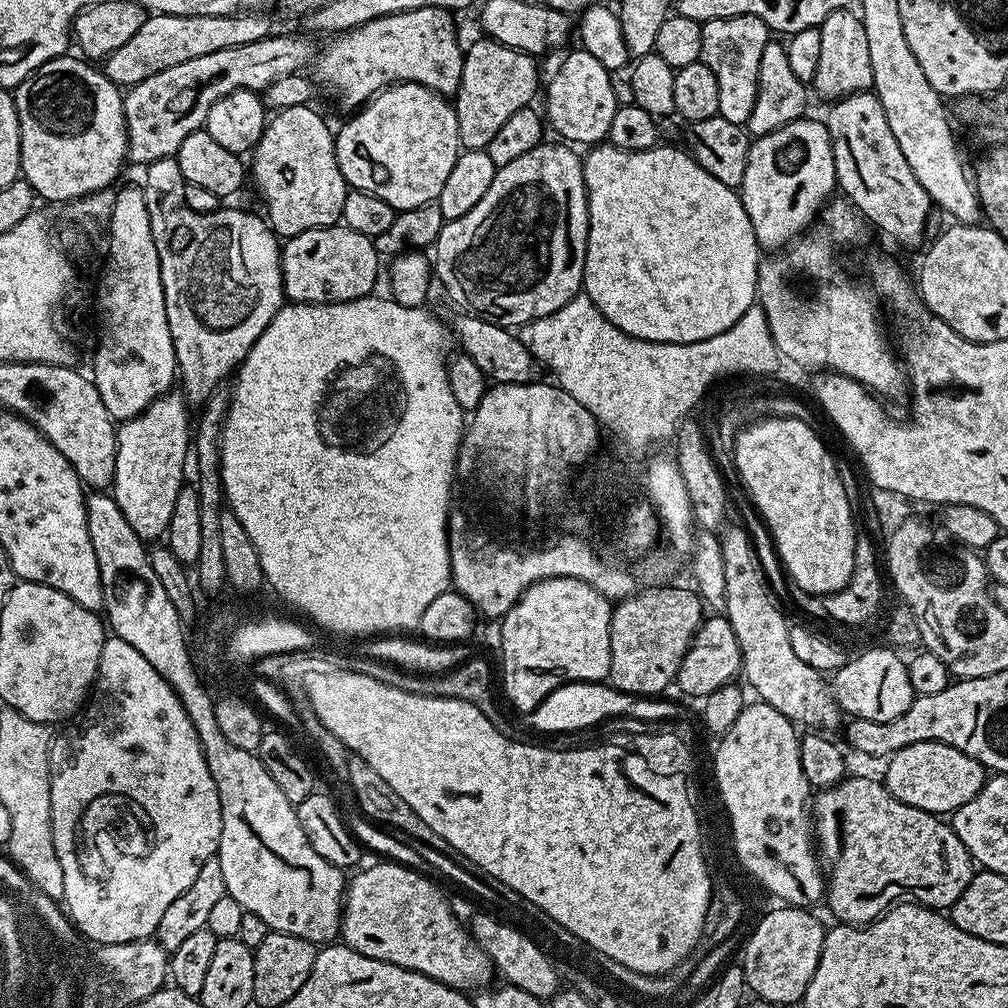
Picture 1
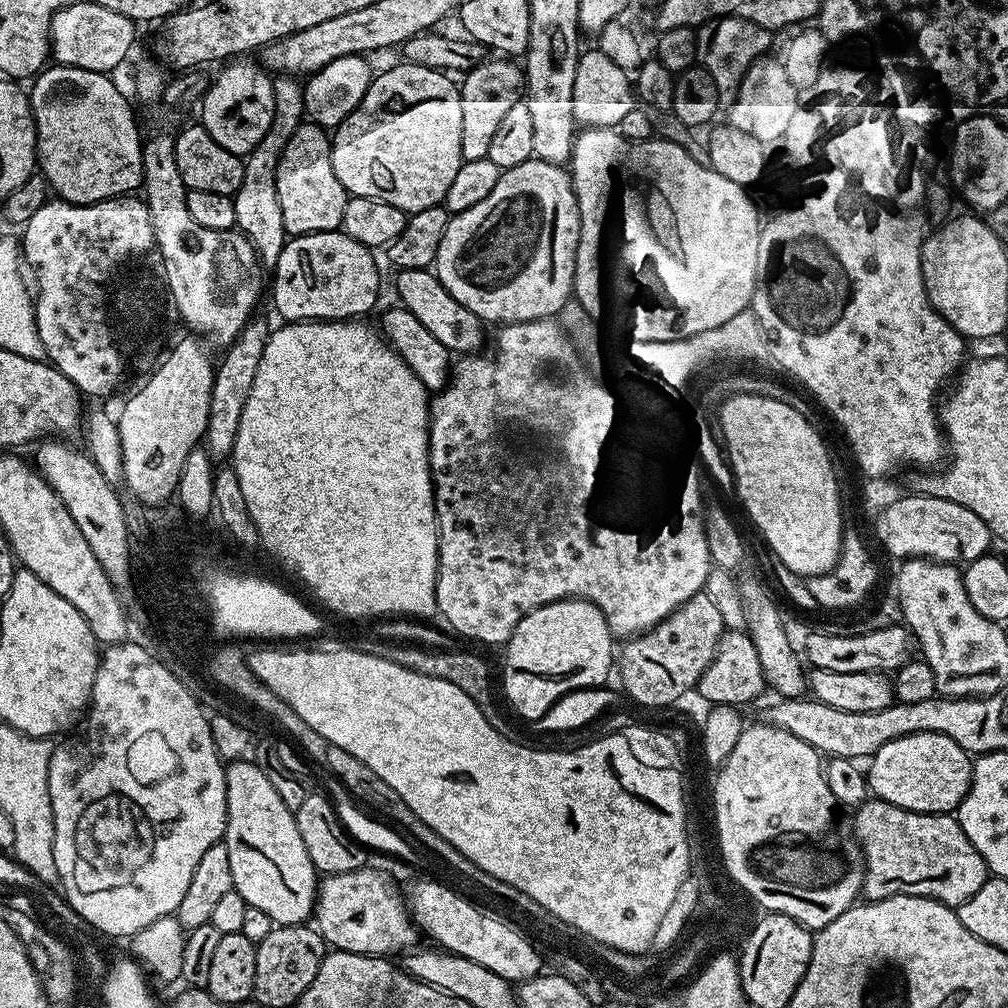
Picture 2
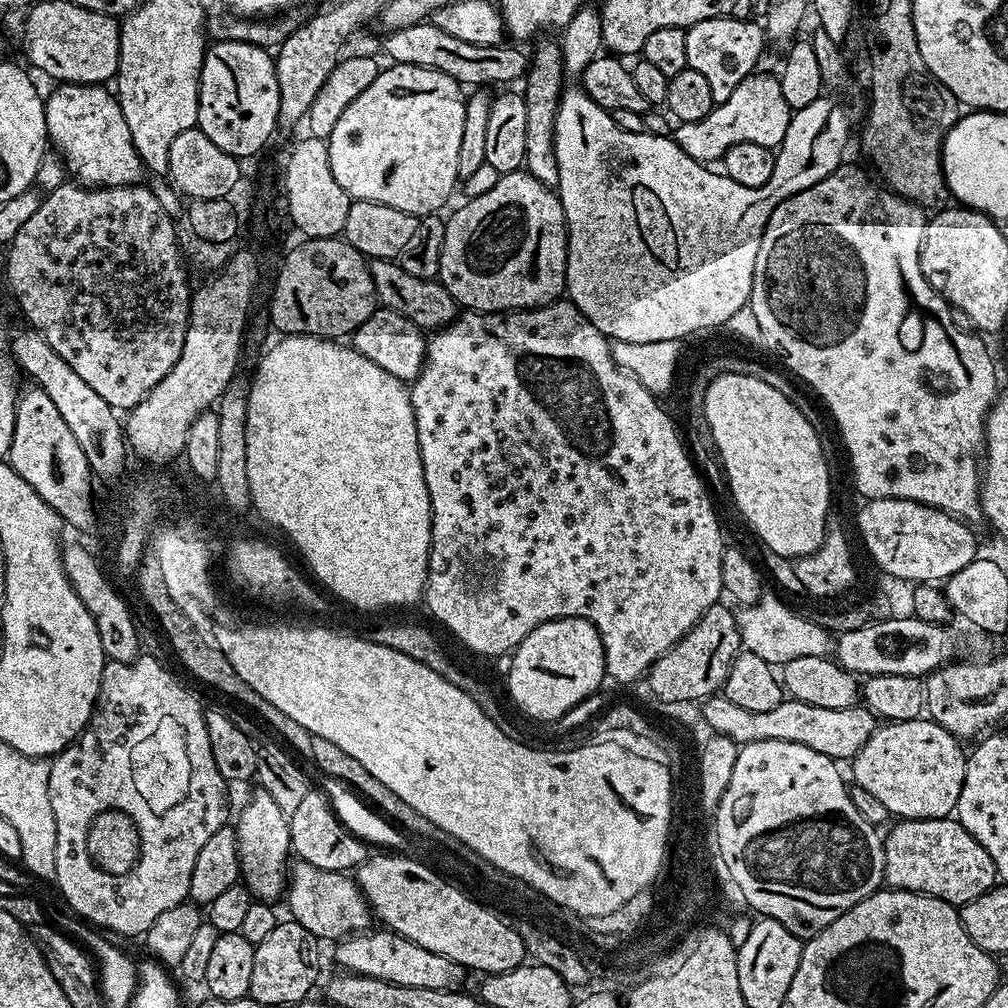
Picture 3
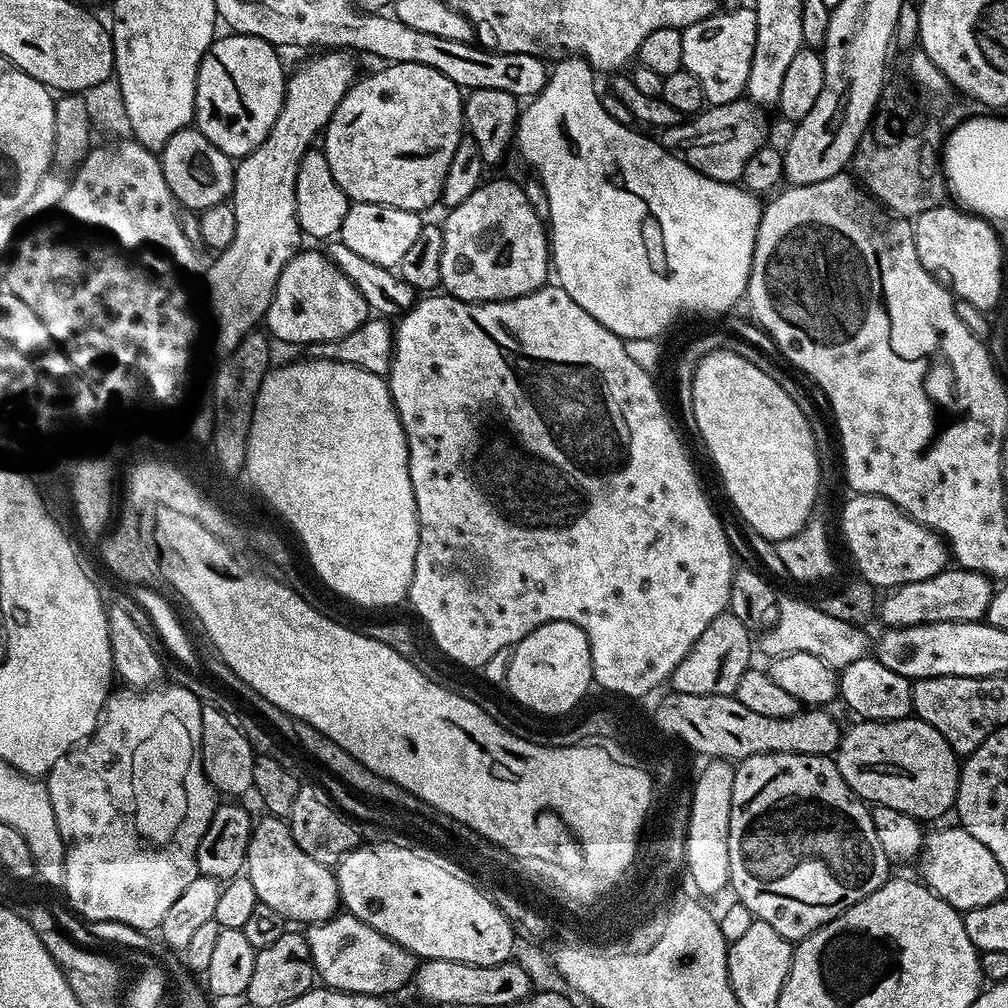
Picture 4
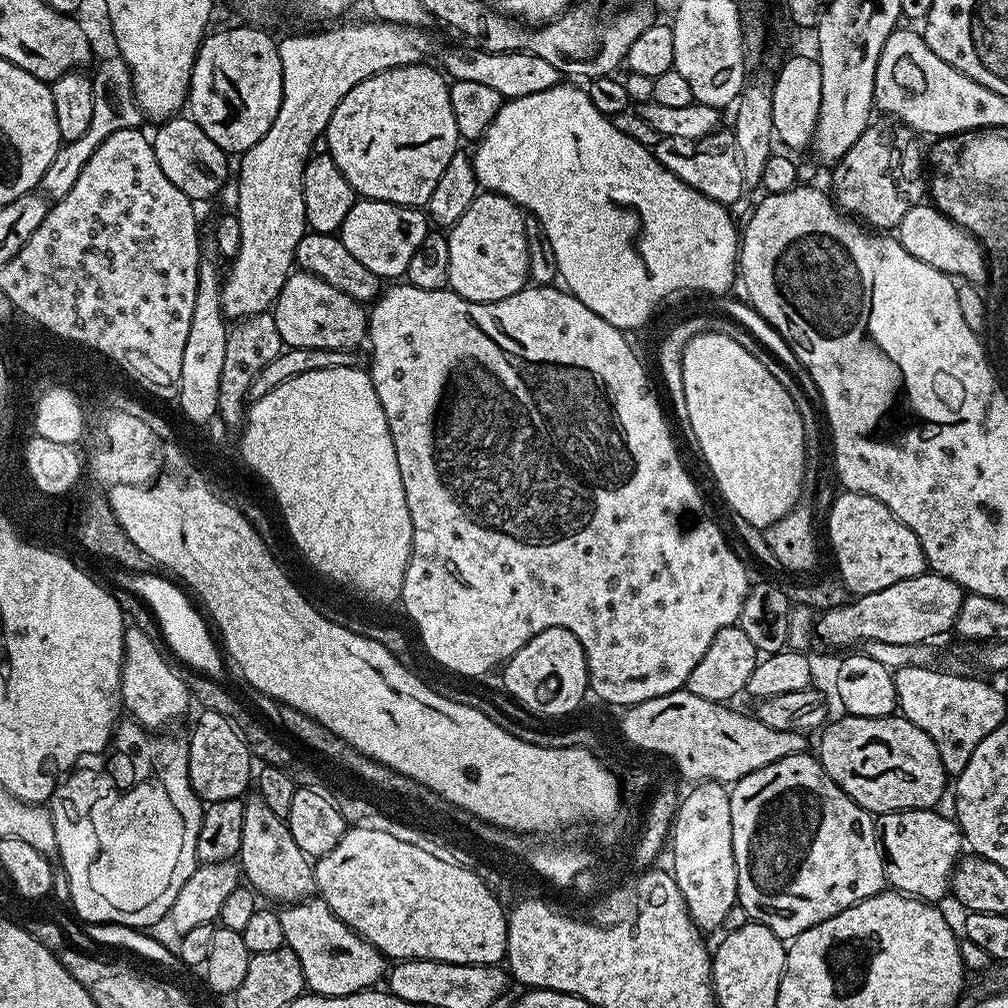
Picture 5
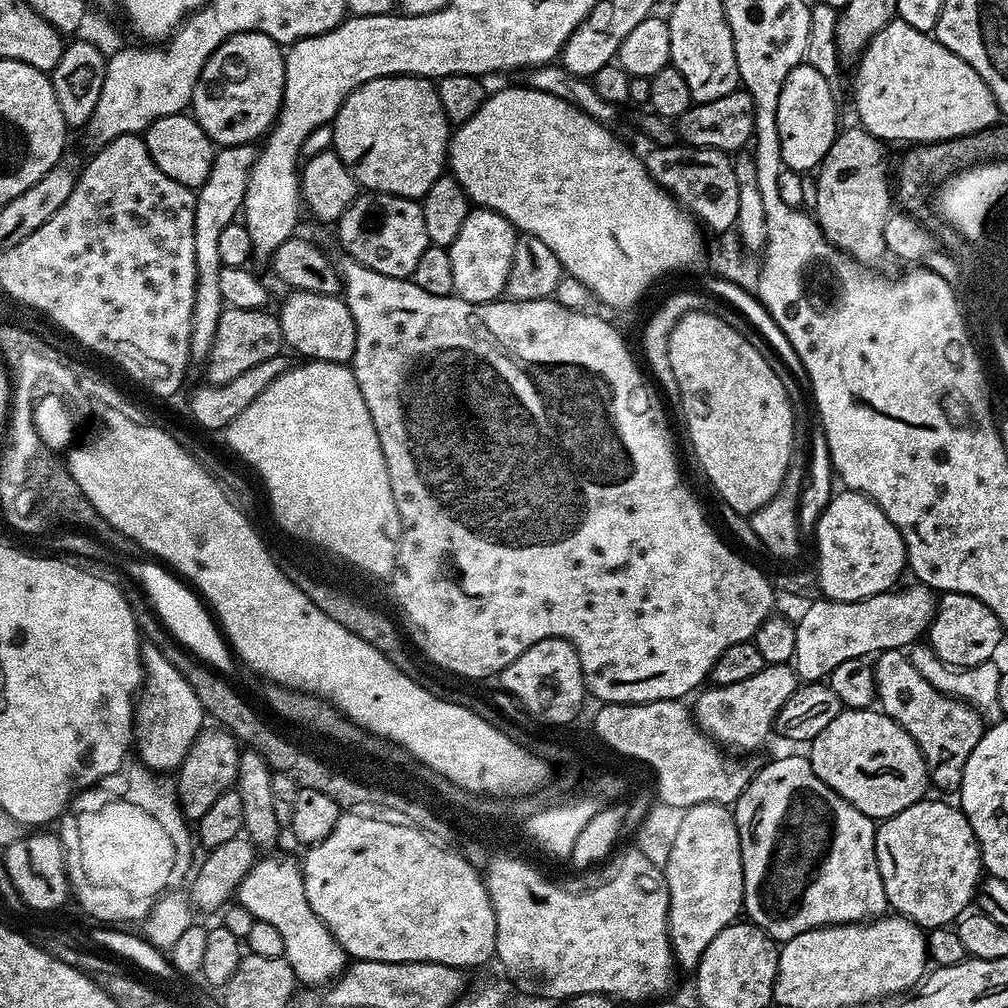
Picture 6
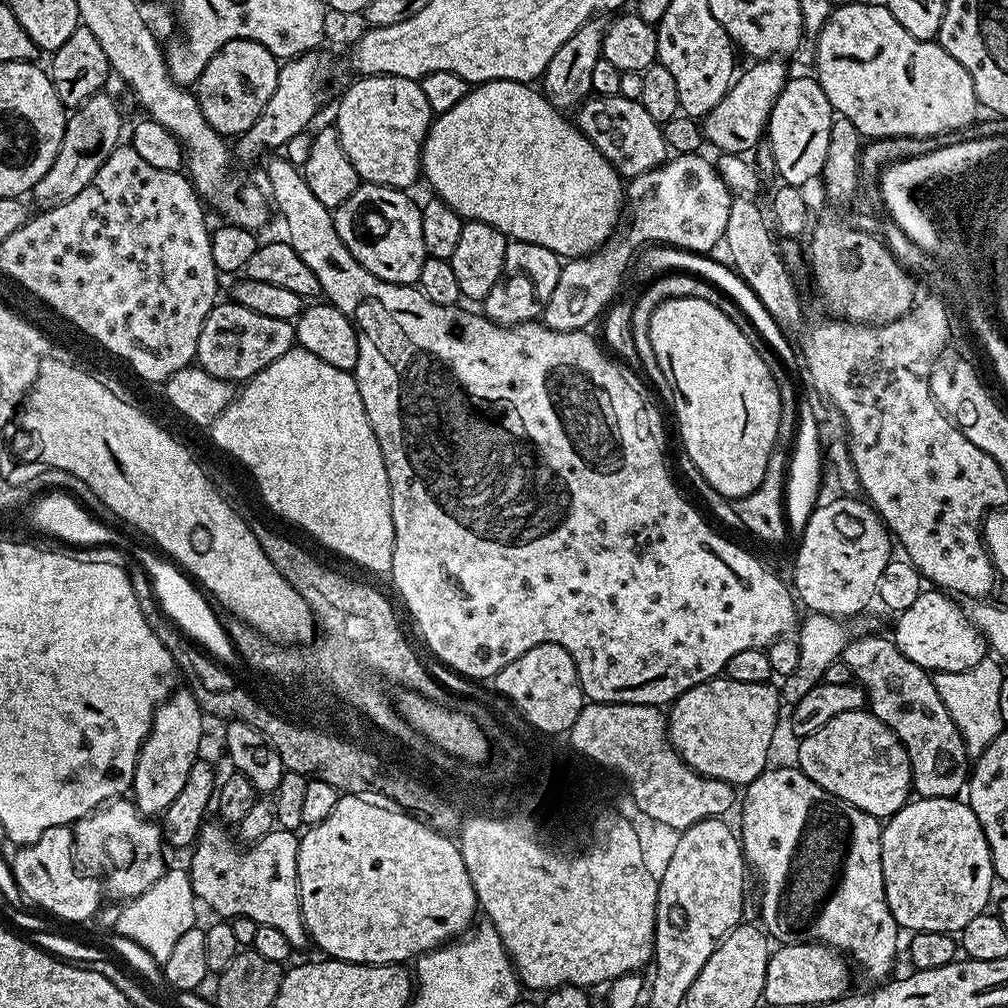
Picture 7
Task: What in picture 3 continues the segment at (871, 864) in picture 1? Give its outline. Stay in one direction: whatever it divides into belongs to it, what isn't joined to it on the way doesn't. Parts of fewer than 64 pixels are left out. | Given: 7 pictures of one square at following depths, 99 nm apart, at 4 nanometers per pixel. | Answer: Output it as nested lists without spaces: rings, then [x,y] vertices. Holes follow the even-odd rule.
[[[955,818],[897,819],[884,842],[884,879],[887,887],[921,892],[948,904],[963,906],[998,883],[996,867],[974,837]]]

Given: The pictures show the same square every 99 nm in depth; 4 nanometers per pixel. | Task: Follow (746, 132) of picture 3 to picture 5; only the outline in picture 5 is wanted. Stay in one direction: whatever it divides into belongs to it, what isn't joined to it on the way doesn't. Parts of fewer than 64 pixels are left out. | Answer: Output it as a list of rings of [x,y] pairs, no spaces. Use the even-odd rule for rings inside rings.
[[[717,130],[701,140],[683,140],[662,136],[655,142],[657,144],[654,144],[654,151],[658,162],[662,162],[662,166],[666,166],[670,174],[686,182],[706,198],[725,206],[732,206],[732,203],[739,198],[740,191],[745,191],[746,185],[740,156],[736,153],[736,143],[731,131]]]

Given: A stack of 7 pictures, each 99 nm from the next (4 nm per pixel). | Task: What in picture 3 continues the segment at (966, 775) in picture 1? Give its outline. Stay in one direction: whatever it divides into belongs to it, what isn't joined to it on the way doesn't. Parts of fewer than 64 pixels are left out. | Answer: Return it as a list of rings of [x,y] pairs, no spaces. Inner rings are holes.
[[[931,718],[918,720],[898,720],[877,727],[876,733],[858,750],[851,761],[852,776],[855,787],[866,790],[866,794],[874,794],[882,806],[886,806],[889,814],[905,820],[929,820],[930,818],[948,818],[955,813],[958,794],[962,794],[964,781],[965,749],[960,749],[961,741],[951,736],[942,726],[938,726]]]

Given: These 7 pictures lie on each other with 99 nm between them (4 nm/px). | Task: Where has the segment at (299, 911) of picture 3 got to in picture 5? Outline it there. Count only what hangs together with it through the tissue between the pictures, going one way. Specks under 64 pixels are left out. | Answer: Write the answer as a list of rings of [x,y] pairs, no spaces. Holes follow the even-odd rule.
[[[259,798],[244,800],[242,846],[238,863],[243,879],[261,897],[269,896],[272,900],[281,900],[281,905],[298,904],[316,892],[313,861],[298,846],[298,842],[294,842],[286,821],[278,818],[278,814],[271,812],[270,806],[266,806],[266,802]]]

